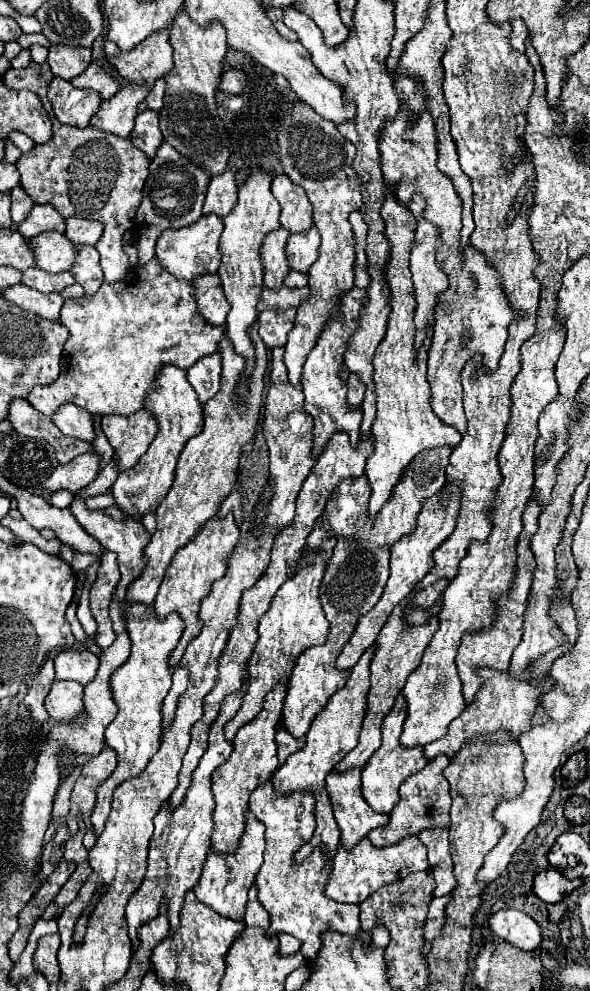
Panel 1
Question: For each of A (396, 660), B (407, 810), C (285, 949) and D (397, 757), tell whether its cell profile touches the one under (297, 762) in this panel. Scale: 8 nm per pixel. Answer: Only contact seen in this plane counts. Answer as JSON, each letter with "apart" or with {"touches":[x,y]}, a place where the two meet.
{"A":{"touches":[365,708]},"B":"apart","C":"apart","D":"apart"}

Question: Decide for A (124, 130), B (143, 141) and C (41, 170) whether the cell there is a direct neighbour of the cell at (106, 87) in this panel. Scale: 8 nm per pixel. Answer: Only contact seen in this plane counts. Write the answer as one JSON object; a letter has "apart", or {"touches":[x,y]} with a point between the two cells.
{"A":{"touches":[112,95]},"B":"apart","C":"apart"}

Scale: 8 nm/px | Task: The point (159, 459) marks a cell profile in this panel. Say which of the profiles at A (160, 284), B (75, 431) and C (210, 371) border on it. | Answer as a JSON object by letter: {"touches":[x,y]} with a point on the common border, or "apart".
{"A":{"touches":[156,375]},"B":"apart","C":{"touches":[192,388]}}

